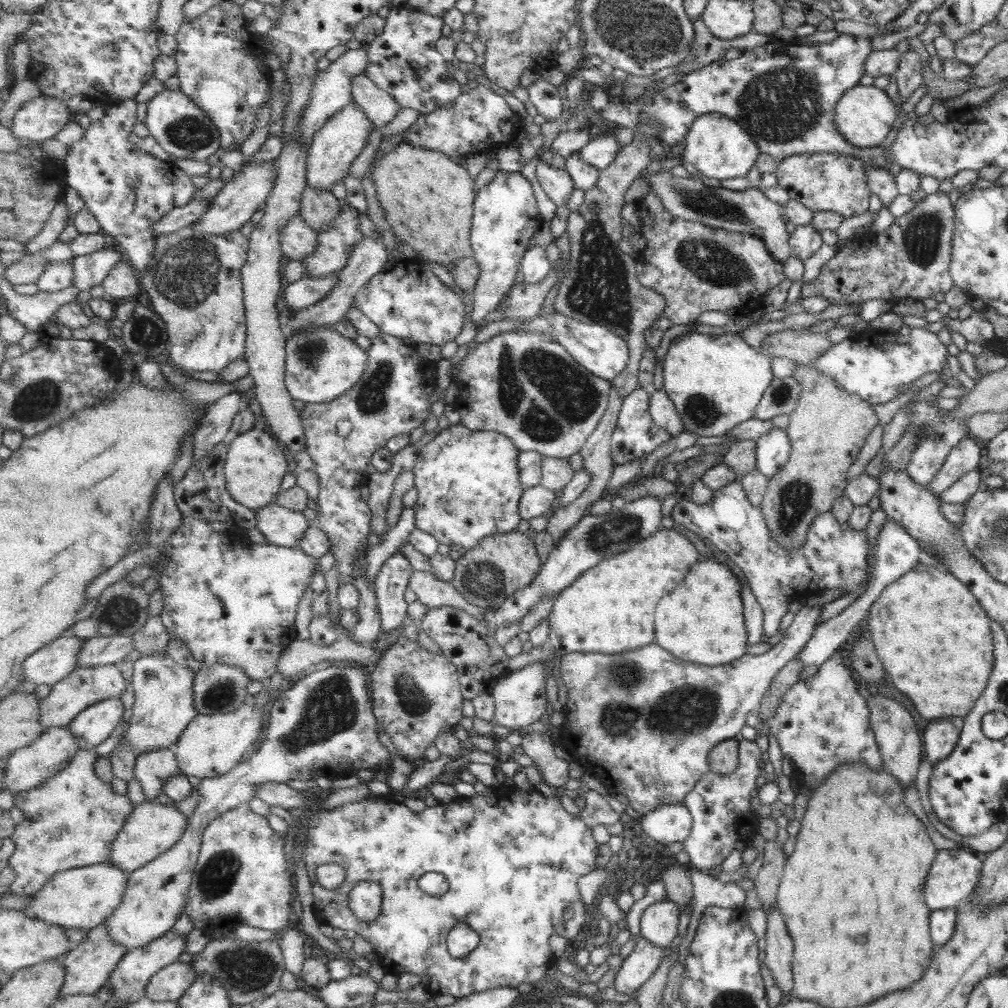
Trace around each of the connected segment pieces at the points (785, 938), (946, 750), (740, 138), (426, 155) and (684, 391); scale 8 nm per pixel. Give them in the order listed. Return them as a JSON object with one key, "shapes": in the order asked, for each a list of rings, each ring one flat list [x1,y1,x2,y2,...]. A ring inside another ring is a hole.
{"shapes":[[[770,909,766,913,767,934,764,956,765,965,772,972,772,978,776,982,776,986,782,990,784,994,790,994,793,989,792,974,792,958,793,958,793,941,790,939,784,918,776,909]],[[957,716,928,723,922,738,924,750,932,765,952,752,963,729,963,722,964,717]],[[708,113,697,117,685,141,686,171,719,181,745,177,755,168,761,154,753,136,726,114]],[[406,139,395,150,385,154,378,151,372,167,377,199,386,212,394,234,420,253,421,261,437,262,452,272,454,261,473,255,473,222,477,198,474,192,475,177,470,175,466,164,454,162,454,158,442,151,414,145]],[[695,332,678,336,670,345,663,364,665,390,677,406,678,413,685,425,685,430,698,437,723,437,738,424,755,418,755,411,775,377,771,369,773,358,770,354,754,350,740,336,735,334,703,334]]]}

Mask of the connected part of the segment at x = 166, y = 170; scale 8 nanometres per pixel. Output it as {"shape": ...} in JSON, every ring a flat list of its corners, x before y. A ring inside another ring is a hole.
{"shape":[[135,98,112,103,99,121,90,123,84,137,71,144,64,164,67,182,86,199,87,207,100,220,103,233,118,241,139,274,146,274,152,270,158,252,154,225,174,209,190,204,199,188,174,160,156,158,130,142,128,136,138,120,137,104]]}

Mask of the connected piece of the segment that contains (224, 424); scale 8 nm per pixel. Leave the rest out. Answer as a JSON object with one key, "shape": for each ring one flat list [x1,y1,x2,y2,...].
{"shape":[[234,391,233,393,219,399,213,405,210,405,207,414,205,414,205,419,201,420,201,429,195,432,196,462,205,460,205,456,209,456,209,453,228,437,228,434,232,431,233,425,235,424,239,409,244,407,245,403,248,402,248,398,243,402,242,396,243,394,241,394,241,392]]}

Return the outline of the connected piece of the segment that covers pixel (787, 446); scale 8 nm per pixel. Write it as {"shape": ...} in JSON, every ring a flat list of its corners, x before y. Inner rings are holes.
{"shape":[[774,428,757,440,757,470,770,479,784,467,791,454,791,442,785,430]]}

